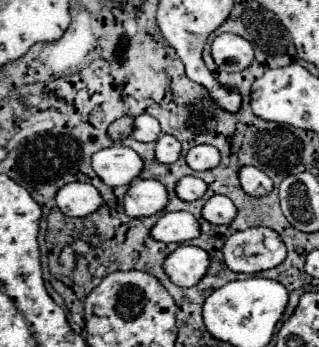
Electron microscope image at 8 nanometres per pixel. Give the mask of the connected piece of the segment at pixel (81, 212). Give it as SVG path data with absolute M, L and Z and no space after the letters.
M72 182L72 184L62 186L56 192L54 204L60 208L64 216L78 218L78 216L88 216L94 210L98 210L102 204L102 198L92 184Z

